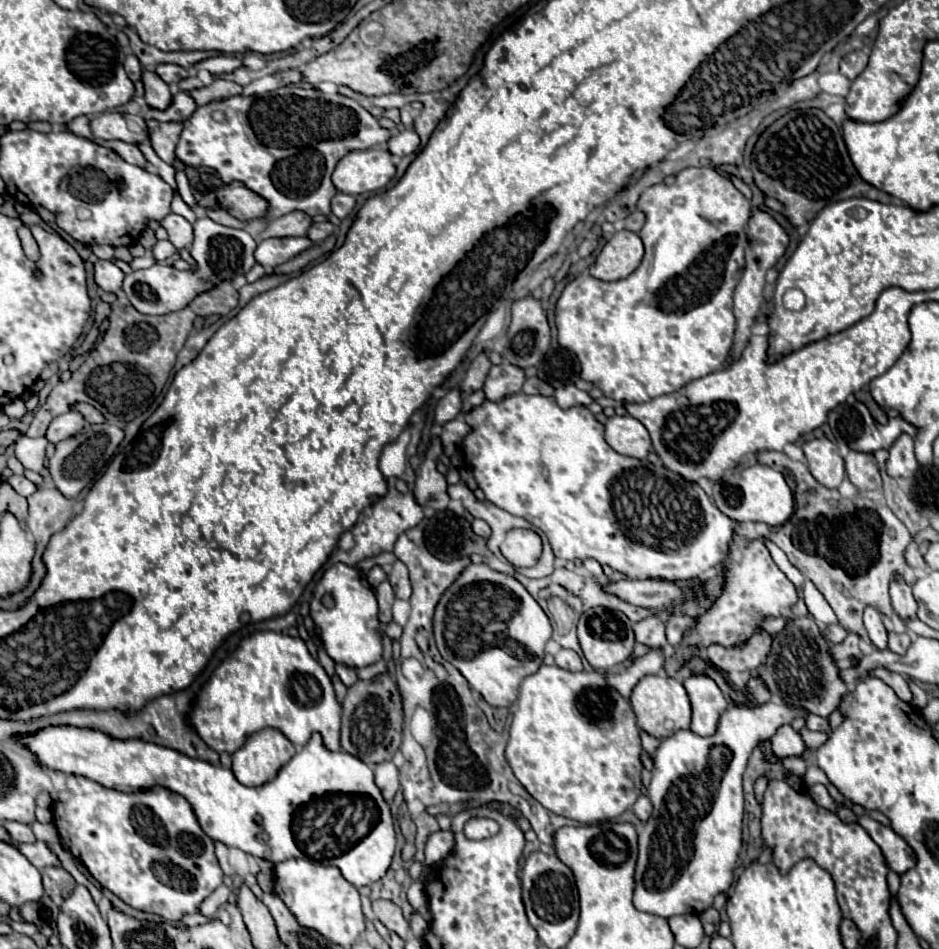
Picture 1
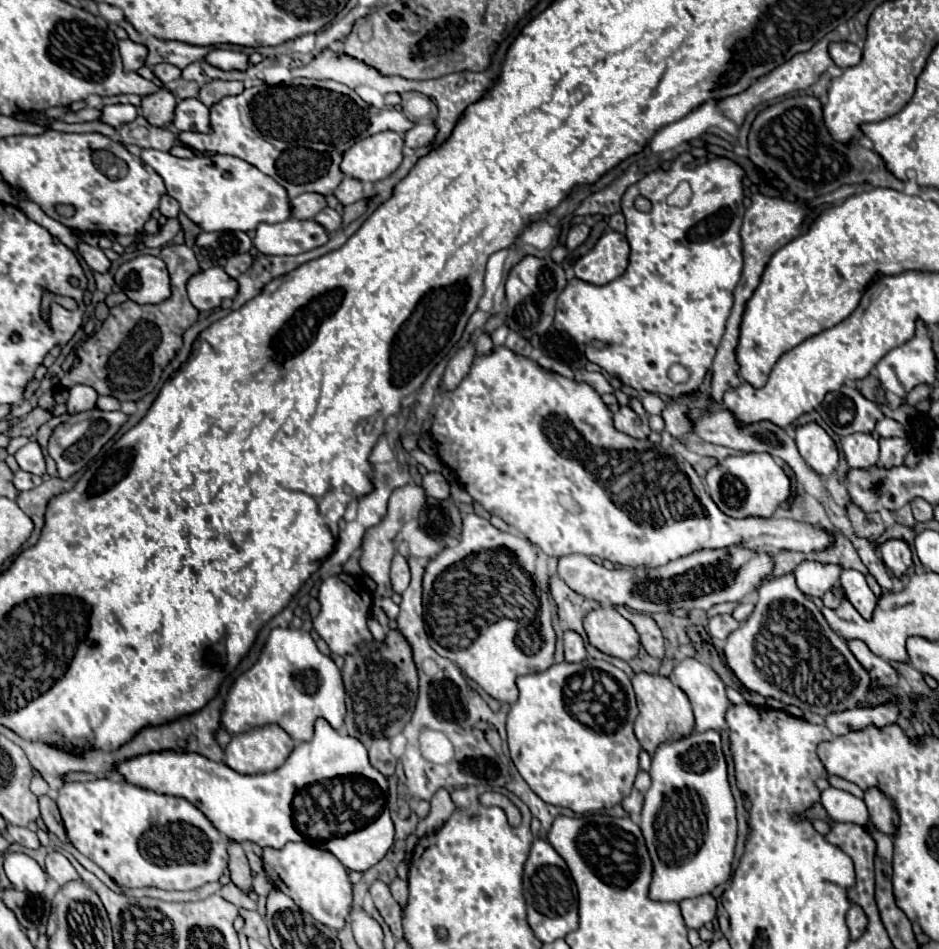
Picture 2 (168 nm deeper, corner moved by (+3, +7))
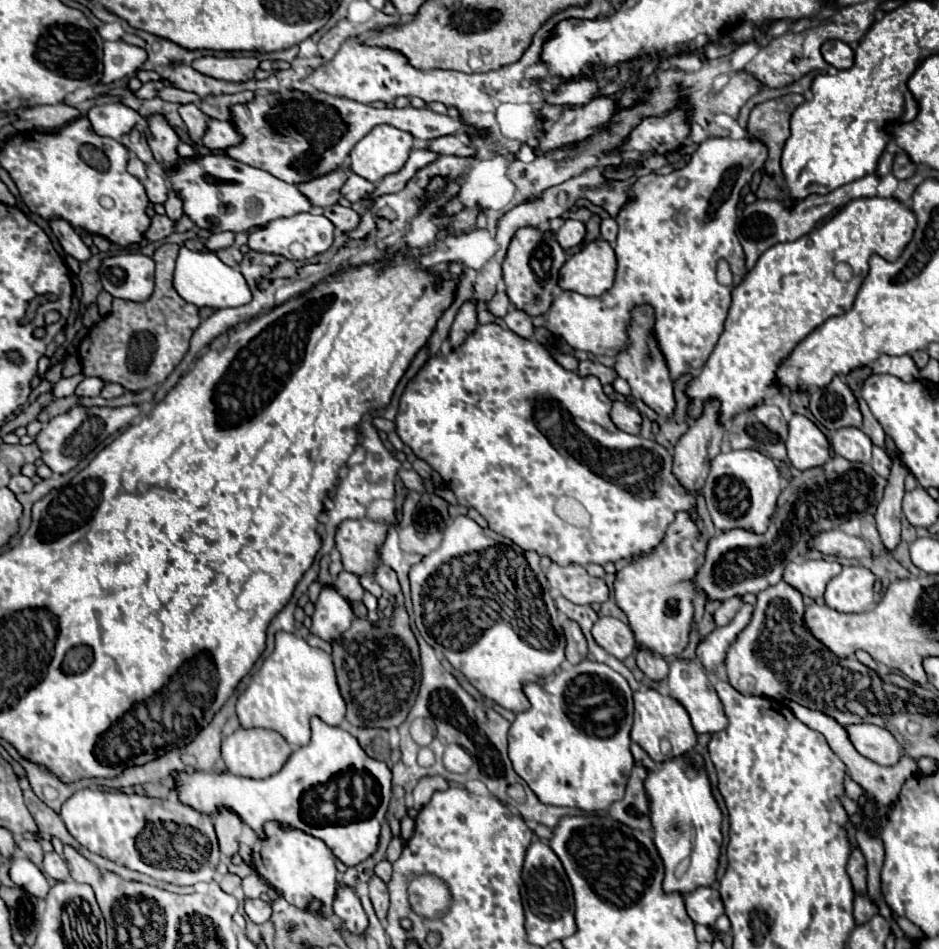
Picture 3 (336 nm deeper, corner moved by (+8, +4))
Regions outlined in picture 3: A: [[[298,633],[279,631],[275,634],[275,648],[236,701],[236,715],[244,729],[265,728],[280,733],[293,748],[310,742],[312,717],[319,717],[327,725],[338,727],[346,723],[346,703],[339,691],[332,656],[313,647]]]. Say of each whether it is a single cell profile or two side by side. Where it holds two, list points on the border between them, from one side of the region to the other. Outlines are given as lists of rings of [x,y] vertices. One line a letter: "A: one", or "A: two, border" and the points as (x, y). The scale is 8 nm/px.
A: one

